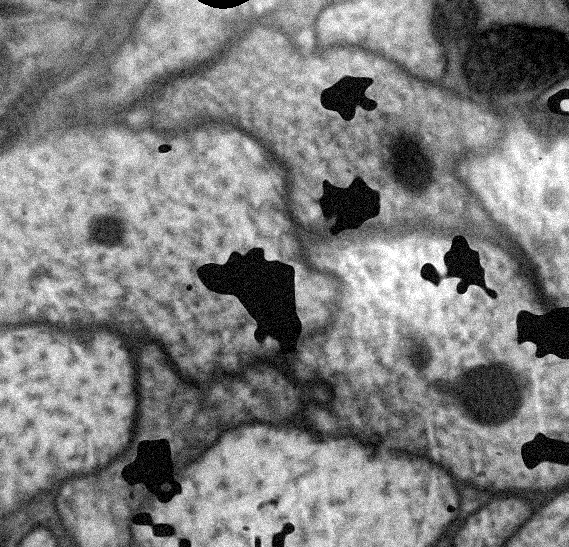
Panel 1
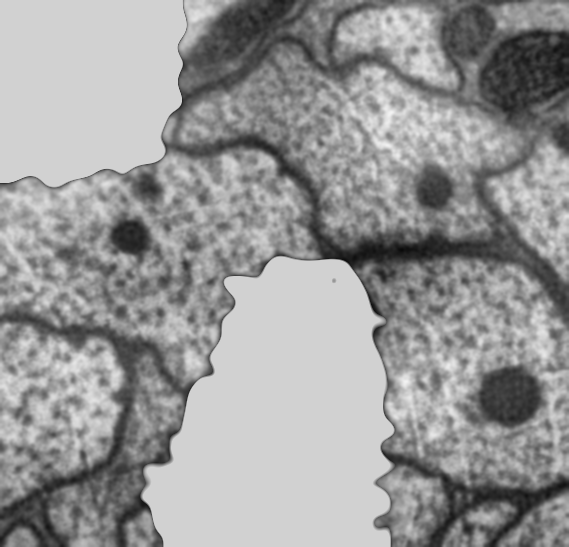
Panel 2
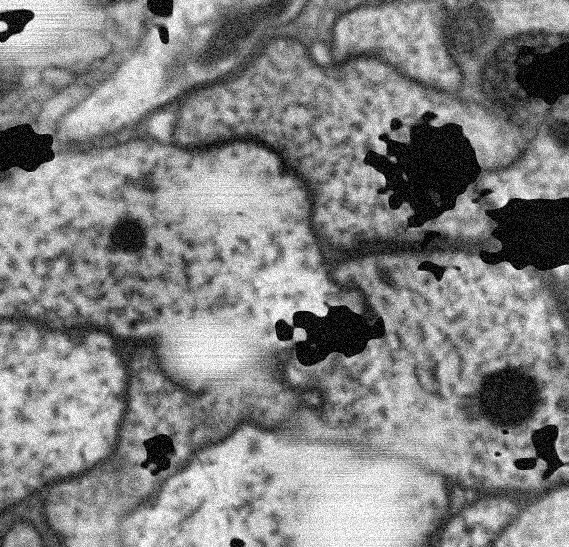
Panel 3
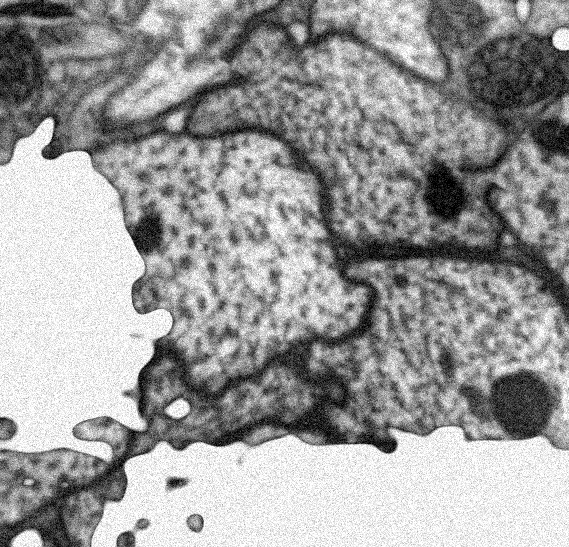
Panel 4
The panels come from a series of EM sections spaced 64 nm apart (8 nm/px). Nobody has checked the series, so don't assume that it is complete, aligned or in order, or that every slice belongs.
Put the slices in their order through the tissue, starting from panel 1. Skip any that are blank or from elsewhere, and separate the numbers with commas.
1, 4, 3, 2

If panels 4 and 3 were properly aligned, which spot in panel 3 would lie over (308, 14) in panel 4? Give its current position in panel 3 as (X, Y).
(329, 30)

